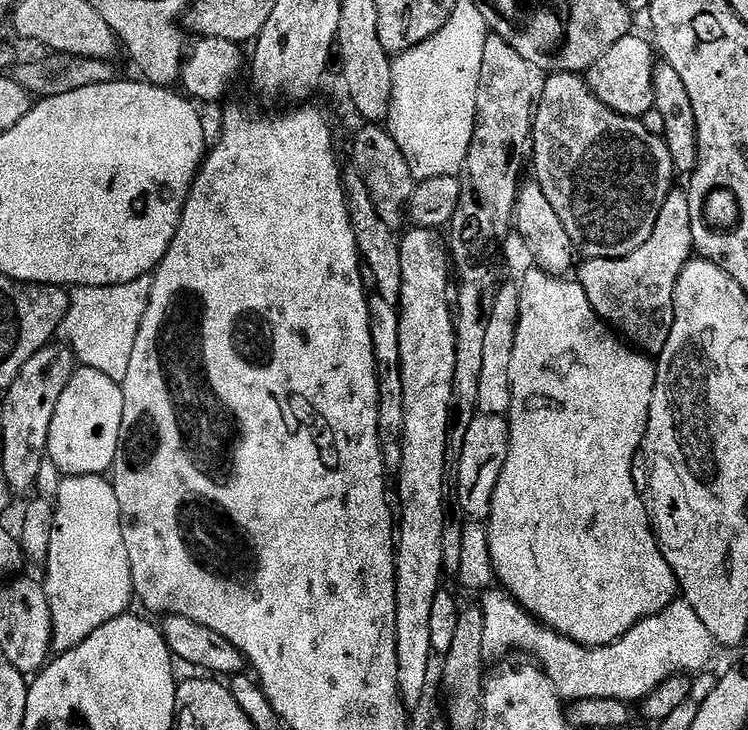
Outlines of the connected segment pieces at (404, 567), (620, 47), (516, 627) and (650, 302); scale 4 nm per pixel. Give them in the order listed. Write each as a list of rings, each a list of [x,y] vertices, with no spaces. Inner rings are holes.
[[[409,227],[399,237],[402,258],[402,290],[400,291],[400,369],[402,390],[406,398],[406,426],[404,449],[398,479],[400,479],[400,508],[398,504],[398,539],[396,540],[396,649],[398,650],[398,690],[405,705],[412,706],[424,696],[428,688],[428,671],[434,653],[430,642],[430,610],[434,598],[442,590],[440,578],[445,575],[442,552],[442,488],[446,472],[447,419],[451,408],[454,385],[455,338],[454,304],[448,301],[449,245],[439,231],[431,228]]]
[[[637,34],[623,36],[594,66],[590,66],[586,73],[586,83],[589,90],[595,94],[610,110],[623,116],[647,117],[647,112],[653,111],[656,99],[654,98],[654,70],[658,60],[654,55],[654,48]]]
[[[495,591],[486,593],[482,602],[485,653],[489,657],[503,657],[512,653],[531,654],[548,675],[564,702],[582,698],[618,698],[640,702],[659,684],[666,682],[666,678],[697,674],[696,672],[702,671],[712,660],[714,641],[710,630],[706,630],[702,618],[694,614],[694,610],[683,598],[673,600],[672,604],[663,608],[657,616],[638,622],[613,644],[601,648],[587,648],[541,624],[508,592]]]
[[[687,191],[669,192],[654,234],[638,250],[621,260],[583,261],[578,282],[597,316],[611,326],[631,347],[645,354],[659,354],[670,338],[676,317],[674,294],[682,270],[693,259],[692,219]]]

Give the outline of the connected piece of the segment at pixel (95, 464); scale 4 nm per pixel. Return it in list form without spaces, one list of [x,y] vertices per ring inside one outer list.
[[[77,367],[72,373],[62,398],[58,398],[58,410],[54,410],[54,422],[50,422],[47,459],[61,474],[67,476],[103,476],[109,471],[116,457],[120,431],[122,430],[122,402],[124,390],[121,381],[102,374],[102,370]]]

